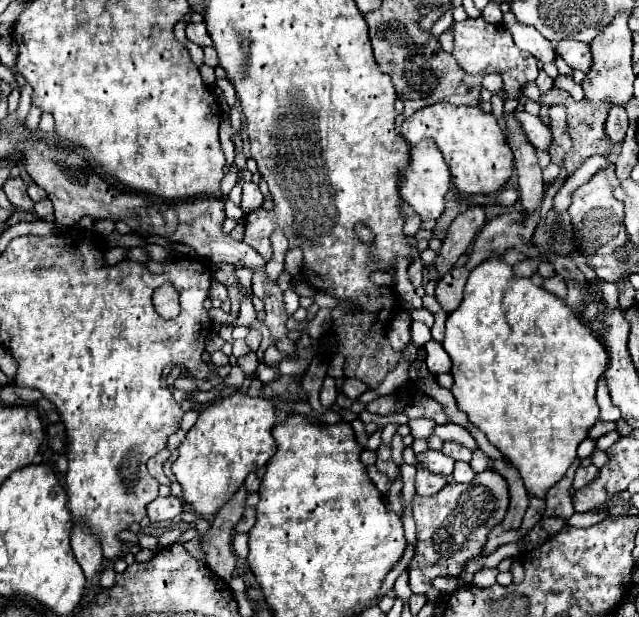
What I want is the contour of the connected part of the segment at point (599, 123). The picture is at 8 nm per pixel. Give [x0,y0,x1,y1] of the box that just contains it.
[539,88,613,176]

